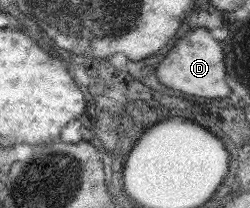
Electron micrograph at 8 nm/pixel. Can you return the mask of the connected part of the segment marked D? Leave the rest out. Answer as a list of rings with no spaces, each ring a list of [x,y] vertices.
[[[204,27],[188,31],[178,44],[170,49],[168,56],[160,62],[156,70],[156,78],[160,84],[192,94],[192,96],[208,96],[208,98],[226,98],[230,94],[230,88],[224,82],[227,72],[224,64],[222,44],[210,38],[210,34]]]

